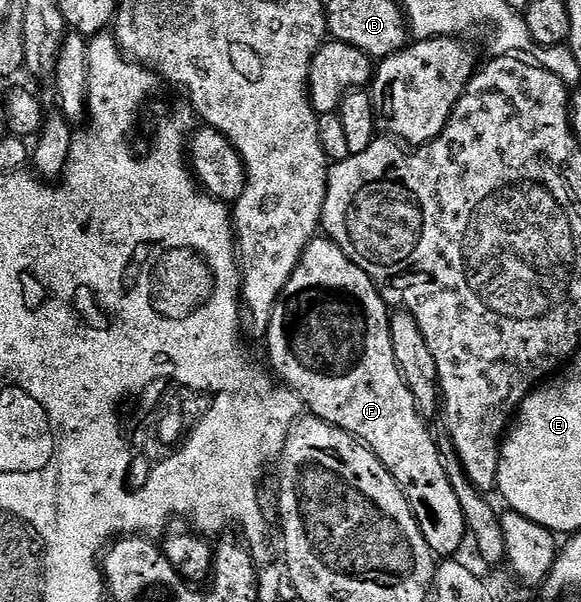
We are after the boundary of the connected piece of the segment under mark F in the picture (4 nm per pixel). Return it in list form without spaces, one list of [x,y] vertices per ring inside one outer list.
[[[314,238],[301,255],[301,261],[291,274],[291,278],[287,282],[287,286],[283,286],[283,290],[279,294],[279,298],[275,302],[275,306],[269,315],[269,326],[263,333],[265,344],[269,347],[269,360],[273,363],[272,371],[282,376],[284,387],[296,394],[297,399],[312,415],[318,416],[323,422],[334,424],[337,428],[342,428],[347,434],[351,434],[356,440],[365,444],[373,453],[375,458],[379,458],[379,462],[383,462],[383,466],[391,474],[391,478],[395,478],[395,482],[399,486],[399,490],[403,490],[403,494],[407,498],[407,502],[413,511],[413,517],[417,519],[419,530],[423,534],[423,538],[427,542],[427,546],[433,551],[434,557],[437,558],[453,558],[458,555],[457,551],[461,548],[461,543],[467,540],[467,529],[465,519],[463,518],[463,510],[459,506],[459,498],[455,498],[455,490],[451,490],[451,482],[447,478],[447,470],[443,470],[443,462],[439,458],[439,450],[434,433],[429,433],[426,417],[417,411],[415,406],[415,398],[411,398],[411,390],[407,390],[407,386],[401,377],[399,366],[395,362],[395,350],[391,350],[391,334],[389,333],[389,317],[391,315],[390,305],[385,303],[385,299],[381,296],[381,292],[373,284],[371,277],[363,270],[359,270],[359,266],[355,266],[355,262],[351,262],[347,258],[347,254],[343,254],[343,250],[339,250],[339,246],[334,240],[328,238]]]

